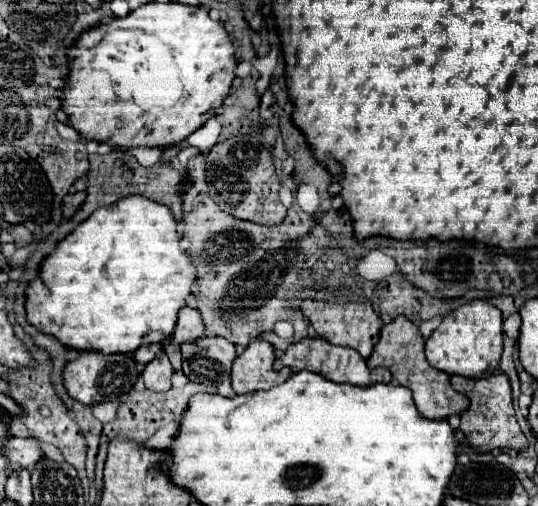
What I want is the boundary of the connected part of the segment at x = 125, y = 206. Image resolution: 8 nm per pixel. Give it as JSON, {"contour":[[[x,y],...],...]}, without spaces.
{"contour":[[[142,196],[122,198],[118,204],[98,208],[88,220],[80,222],[54,252],[42,260],[40,274],[26,288],[26,320],[44,334],[54,336],[66,348],[80,352],[126,354],[146,342],[166,342],[176,326],[178,310],[186,306],[190,288],[196,282],[196,268],[190,256],[178,246],[176,220],[158,202]]]}

